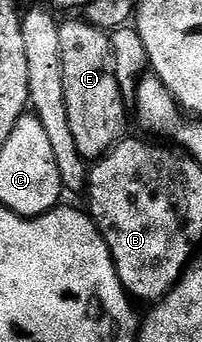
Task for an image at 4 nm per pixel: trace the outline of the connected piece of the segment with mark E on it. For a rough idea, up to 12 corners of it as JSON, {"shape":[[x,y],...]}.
{"shape":[[60,21],[61,80],[77,152],[124,137],[111,35]]}

